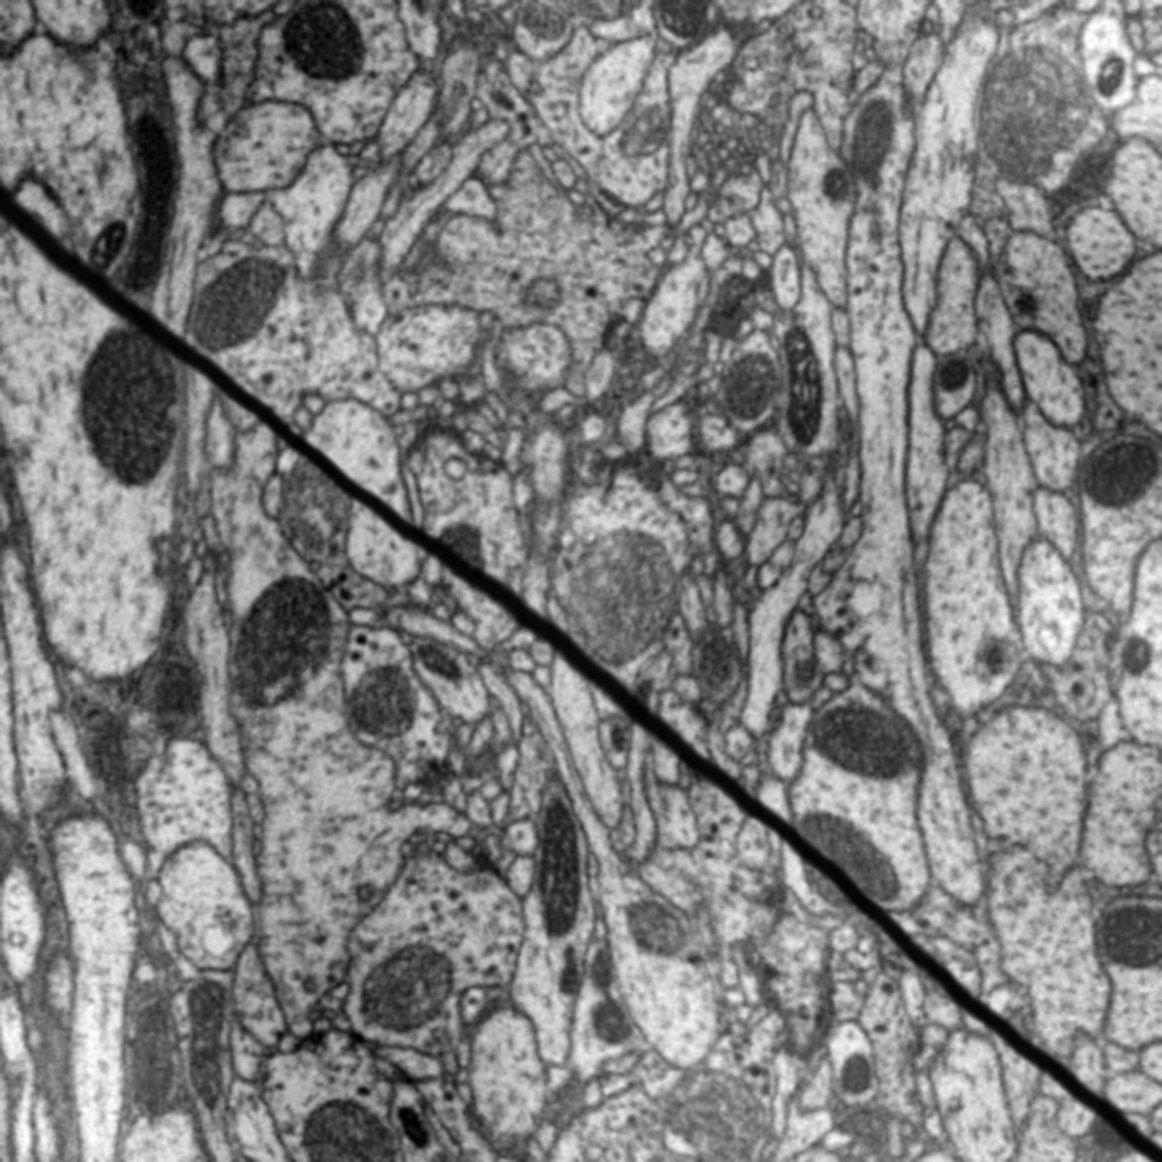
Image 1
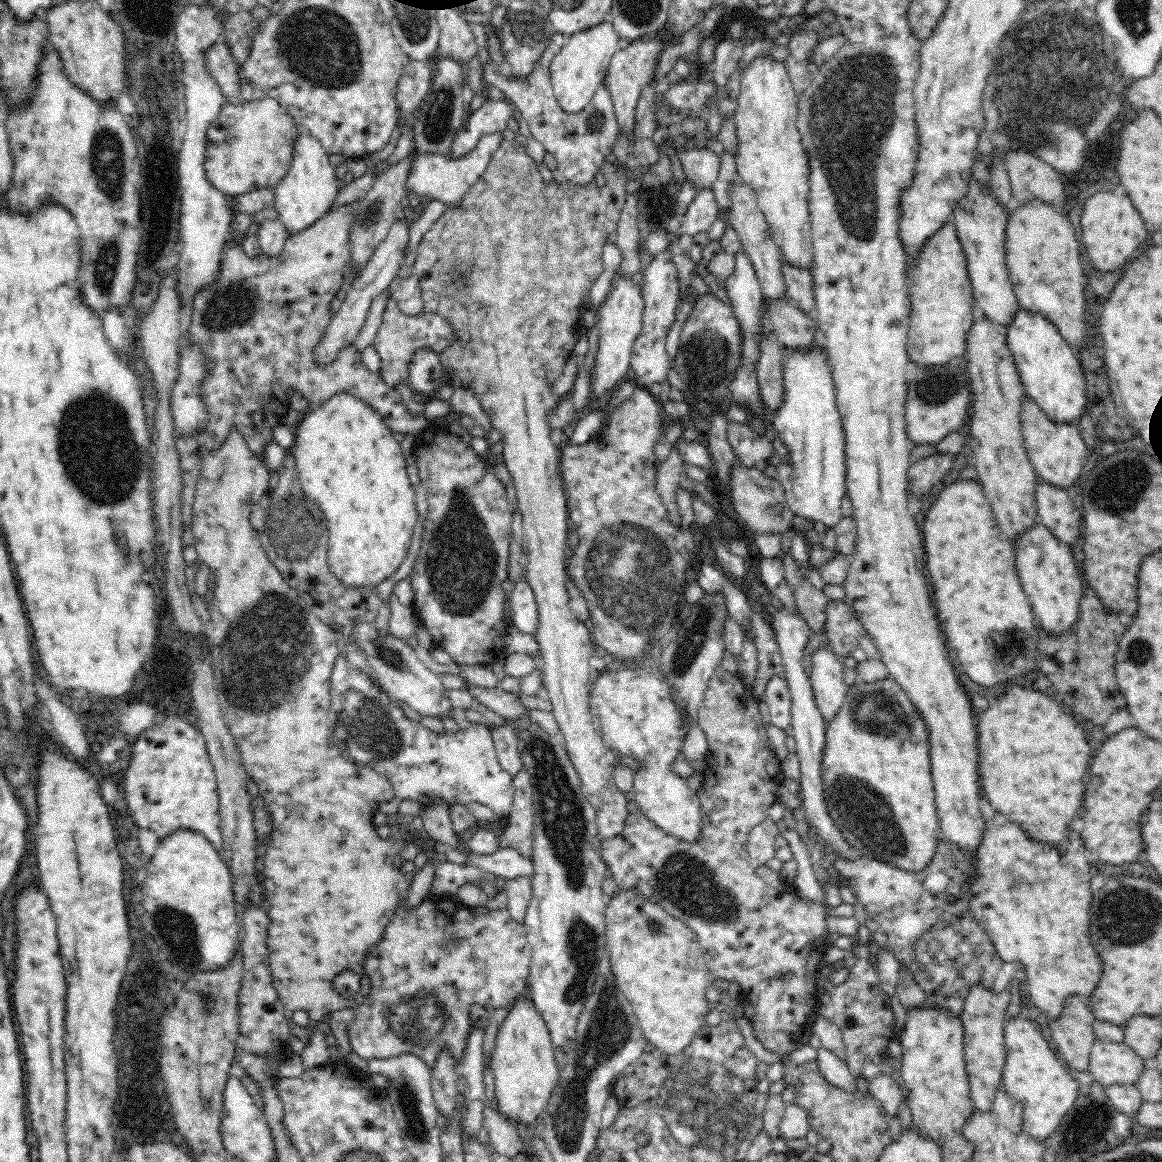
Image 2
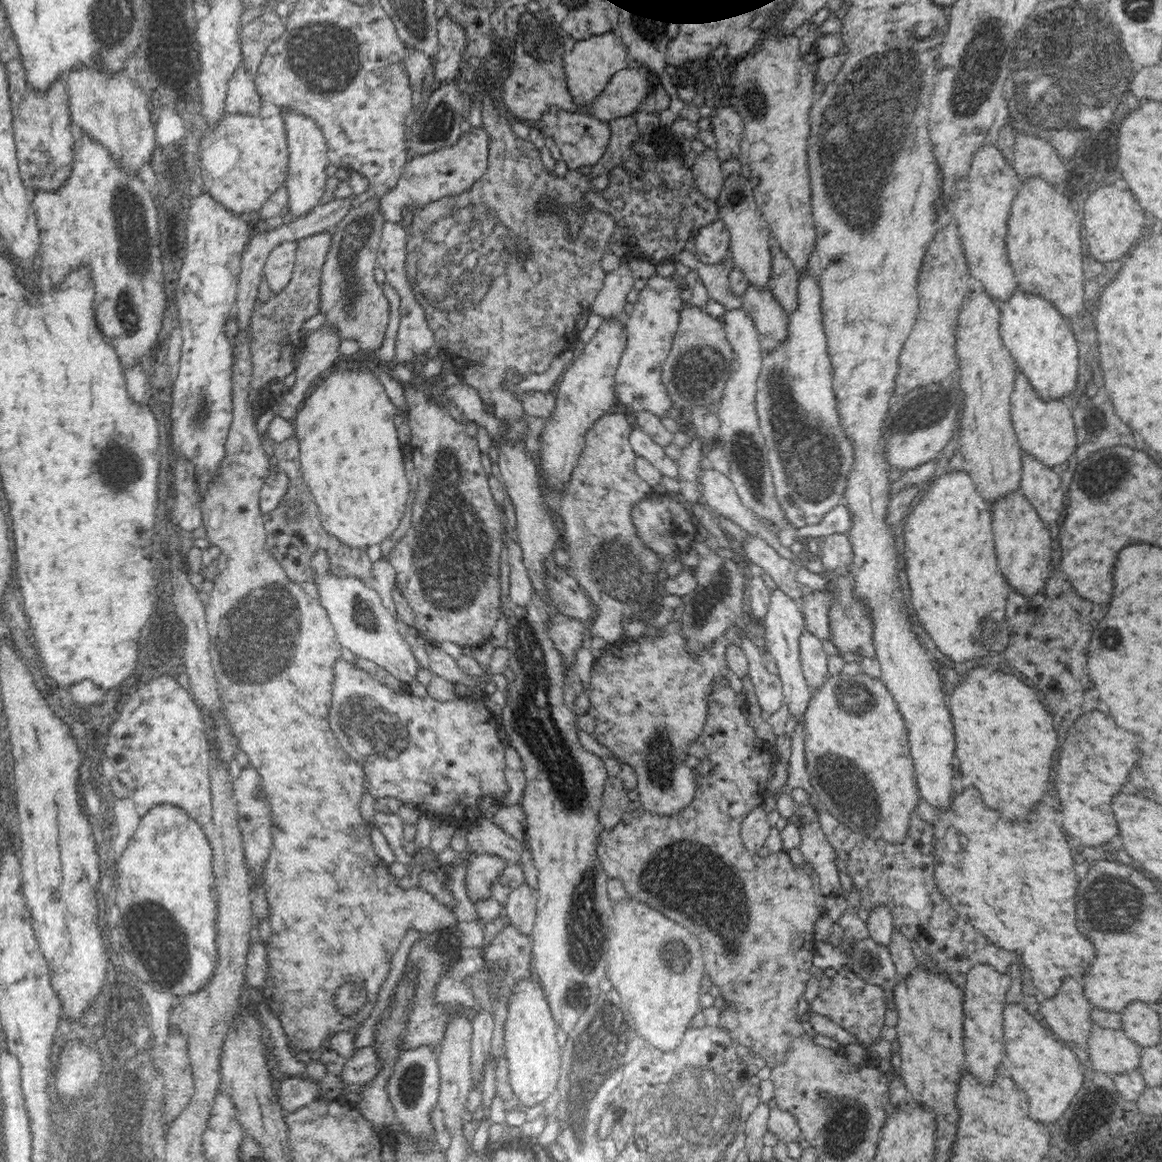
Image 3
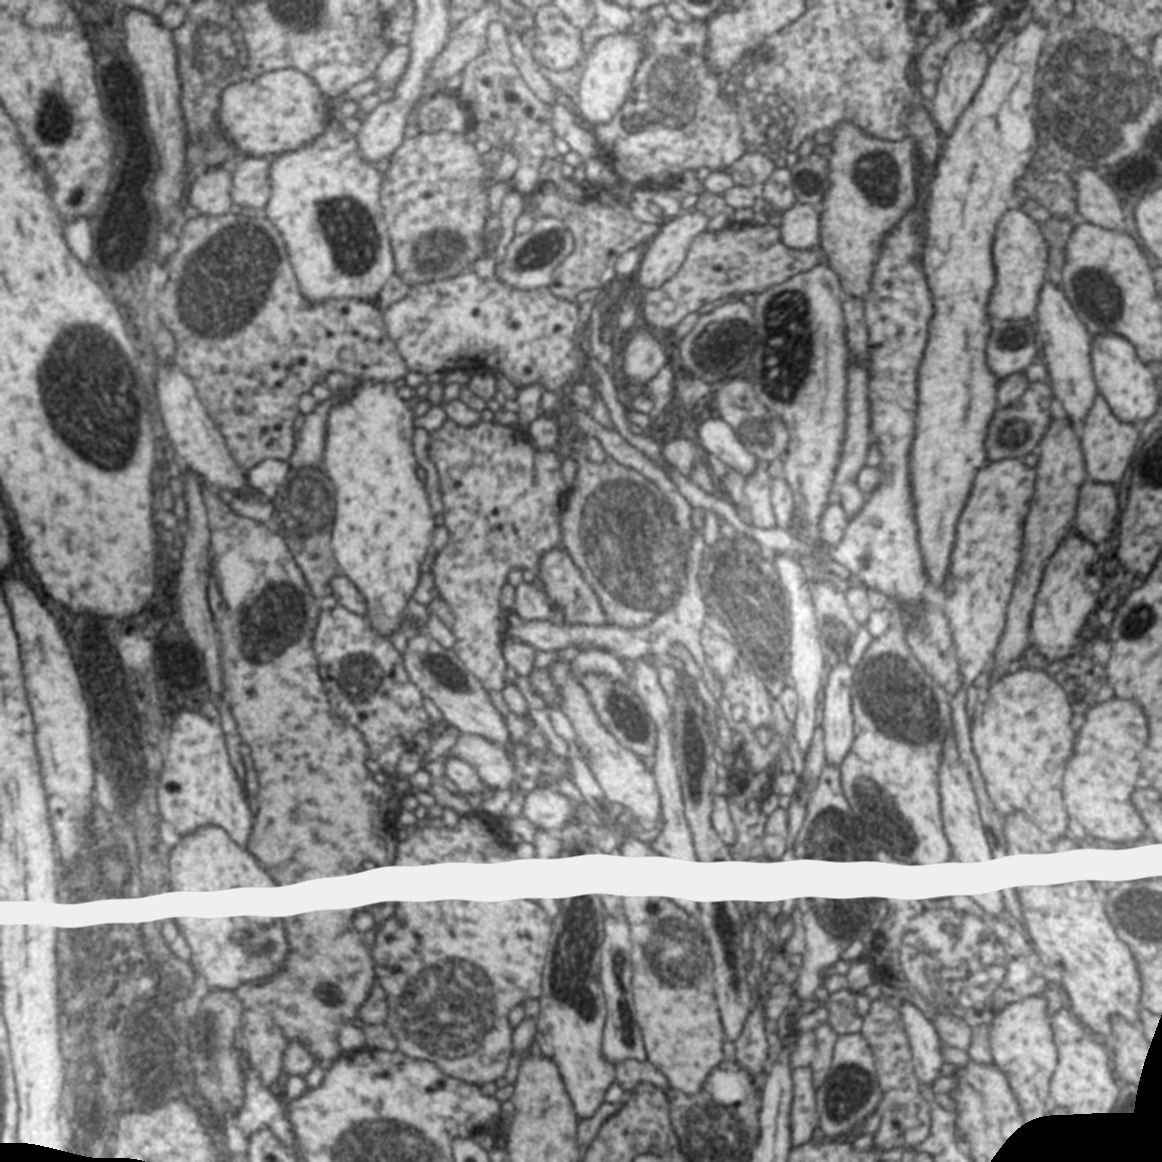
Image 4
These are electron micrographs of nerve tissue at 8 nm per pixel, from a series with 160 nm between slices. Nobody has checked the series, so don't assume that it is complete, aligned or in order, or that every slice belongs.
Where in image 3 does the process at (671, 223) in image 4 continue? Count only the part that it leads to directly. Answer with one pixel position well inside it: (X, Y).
(585, 392)

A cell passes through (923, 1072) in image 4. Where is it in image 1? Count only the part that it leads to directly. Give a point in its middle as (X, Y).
(913, 990)

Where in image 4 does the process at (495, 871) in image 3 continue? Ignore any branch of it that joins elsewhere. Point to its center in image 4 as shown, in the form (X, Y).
(547, 807)

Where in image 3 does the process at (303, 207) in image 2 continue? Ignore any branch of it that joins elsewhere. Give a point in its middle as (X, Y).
(308, 157)

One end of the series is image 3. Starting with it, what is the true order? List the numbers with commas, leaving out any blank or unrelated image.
3, 2, 1, 4

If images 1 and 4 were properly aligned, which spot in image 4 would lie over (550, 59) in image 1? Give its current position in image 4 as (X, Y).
(547, 23)

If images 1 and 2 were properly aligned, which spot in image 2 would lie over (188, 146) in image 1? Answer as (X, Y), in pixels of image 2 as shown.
(193, 142)

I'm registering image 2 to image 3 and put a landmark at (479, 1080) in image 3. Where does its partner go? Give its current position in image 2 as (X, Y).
(467, 1068)

